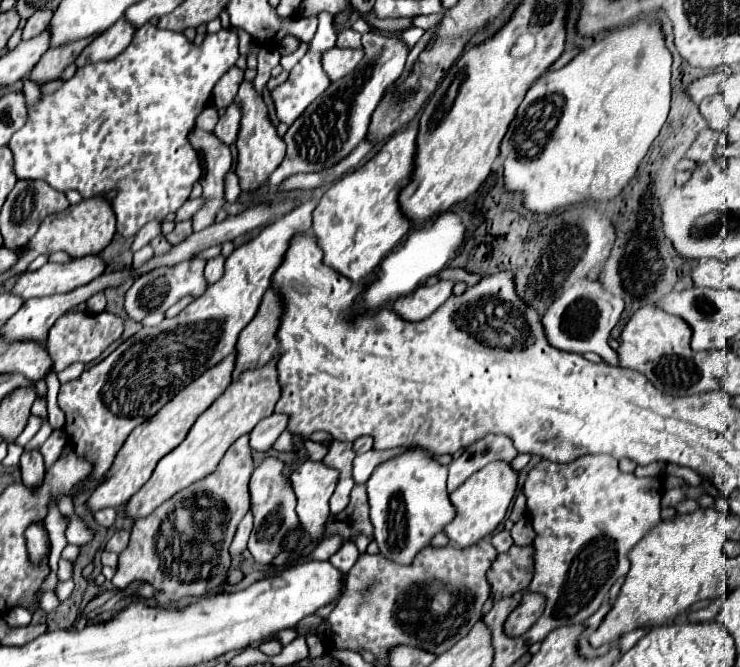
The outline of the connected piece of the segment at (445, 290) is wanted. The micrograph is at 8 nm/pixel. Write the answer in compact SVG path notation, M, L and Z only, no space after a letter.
M439 280L435 286L419 286L415 292L401 296L395 300L393 310L409 322L423 320L431 316L439 304L443 304L451 296L453 282L451 280Z

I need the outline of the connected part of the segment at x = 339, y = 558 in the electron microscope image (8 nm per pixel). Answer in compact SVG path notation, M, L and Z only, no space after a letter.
M345 542L343 548L335 556L331 556L331 564L337 570L341 570L343 574L347 574L353 568L353 564L357 562L357 558L359 558L359 550L355 548L355 544L353 542Z

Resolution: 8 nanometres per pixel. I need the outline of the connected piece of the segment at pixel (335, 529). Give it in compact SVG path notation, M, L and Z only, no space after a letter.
M355 484L349 506L341 514L329 518L325 536L331 534L341 534L345 540L351 540L355 534L373 536L373 526L369 522L369 500L363 484Z

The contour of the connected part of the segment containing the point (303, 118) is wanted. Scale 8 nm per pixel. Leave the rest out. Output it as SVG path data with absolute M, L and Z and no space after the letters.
M369 32L363 34L363 48L365 56L359 66L341 80L331 82L321 98L311 102L311 106L307 106L307 110L289 126L283 136L287 144L287 158L271 174L269 182L273 186L279 186L285 178L299 172L319 172L335 166L365 138L371 110L375 110L385 88L403 74L409 46L399 38L383 38Z

